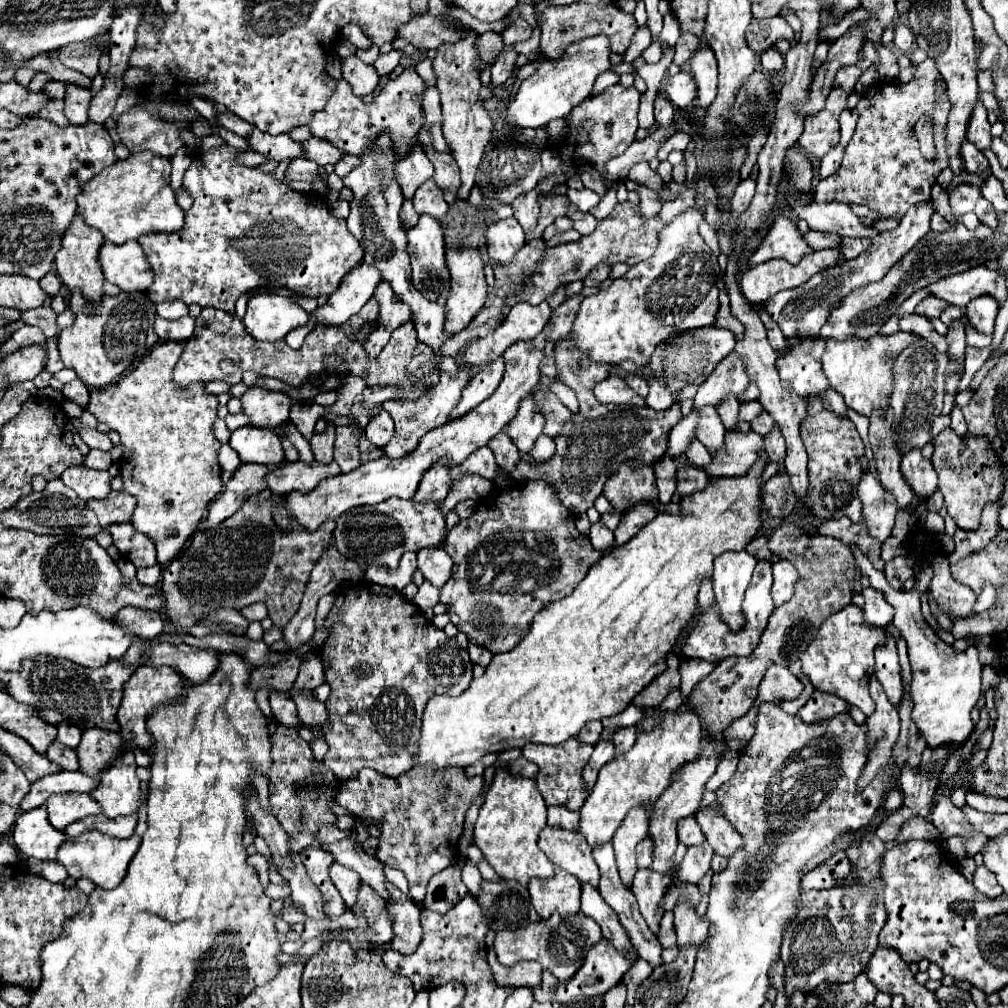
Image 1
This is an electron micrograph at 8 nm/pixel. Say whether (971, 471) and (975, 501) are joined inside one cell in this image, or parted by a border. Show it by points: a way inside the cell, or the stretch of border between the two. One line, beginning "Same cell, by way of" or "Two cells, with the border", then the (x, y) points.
Same cell, by way of (967, 494)

